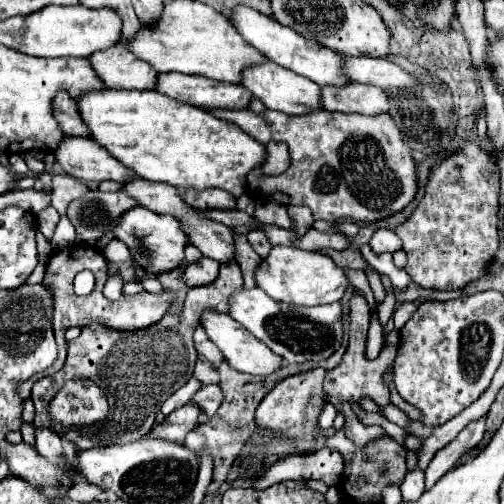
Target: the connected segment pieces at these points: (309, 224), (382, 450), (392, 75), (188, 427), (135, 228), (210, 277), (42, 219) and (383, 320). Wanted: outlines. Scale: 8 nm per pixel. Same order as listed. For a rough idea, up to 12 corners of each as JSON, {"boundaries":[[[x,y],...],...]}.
{"boundaries":[[[289,206],[291,230],[297,236],[313,228],[311,210]],[[343,430],[327,446],[345,458],[343,488],[381,502],[405,478],[405,448],[381,438],[357,448]],[[345,56],[349,80],[417,88],[413,74],[385,58]],[[195,402],[153,426],[149,438],[183,442],[199,424]],[[143,206],[115,232],[137,268],[159,276],[181,268],[189,244],[175,216]],[[215,260],[191,264],[183,280],[187,286],[211,284],[219,274]],[[53,206],[37,214],[39,230],[53,238],[59,212]],[[380,275],[386,289],[386,298],[378,306],[382,328],[393,315],[396,300],[390,279]]]}

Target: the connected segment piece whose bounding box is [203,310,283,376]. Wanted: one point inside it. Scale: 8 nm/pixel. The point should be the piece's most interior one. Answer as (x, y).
(245, 353)

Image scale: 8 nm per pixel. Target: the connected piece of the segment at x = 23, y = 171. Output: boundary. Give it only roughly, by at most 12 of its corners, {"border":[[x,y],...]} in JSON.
{"border":[[19,154],[9,156],[9,166],[17,176],[31,174]]}

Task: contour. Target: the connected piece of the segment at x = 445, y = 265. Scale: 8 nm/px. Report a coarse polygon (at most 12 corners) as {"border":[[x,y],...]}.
{"border":[[479,142],[435,164],[395,234],[407,274],[459,290],[499,248],[499,166]]}

